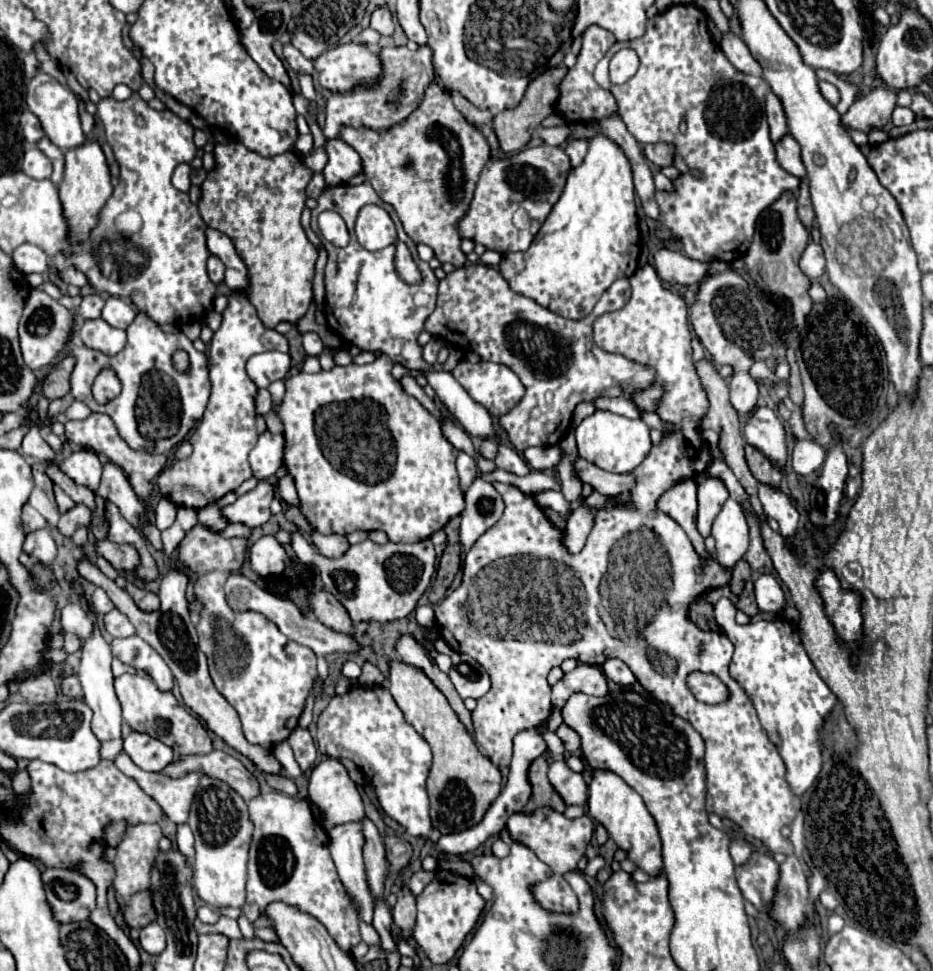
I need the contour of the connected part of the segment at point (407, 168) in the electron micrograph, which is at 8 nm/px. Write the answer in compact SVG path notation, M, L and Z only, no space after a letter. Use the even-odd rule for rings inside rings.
M432 82L422 104L404 122L384 132L374 132L370 128L344 128L342 138L362 156L366 180L372 184L378 196L396 210L406 234L416 244L430 246L440 264L450 262L454 268L462 268L466 264L466 254L460 250L462 238L458 234L458 222L468 212L482 166L490 160L490 146L484 134L456 110L450 94Z

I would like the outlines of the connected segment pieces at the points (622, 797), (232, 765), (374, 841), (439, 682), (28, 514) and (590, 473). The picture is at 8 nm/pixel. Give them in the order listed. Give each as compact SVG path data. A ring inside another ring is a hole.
M594 770L592 782L588 786L588 812L596 822L600 822L608 830L614 842L628 852L628 858L634 860L640 870L650 876L658 876L662 872L662 844L656 822L650 816L642 796L612 770Z
M212 750L210 754L204 754L204 756L180 756L180 762L168 764L162 772L172 778L178 778L192 770L202 772L210 778L224 780L246 802L252 800L256 794L260 794L260 784L254 778L254 774L238 758L220 750Z
M362 818L362 834L364 834L364 864L368 872L368 884L376 898L384 894L384 874L386 874L386 858L384 858L384 844L380 838L378 828L370 818Z
M402 634L402 636L396 640L396 652L398 652L398 656L400 656L402 662L420 668L420 670L436 684L436 688L448 698L450 706L456 710L458 718L460 718L462 724L468 728L468 732L474 734L474 730L472 730L472 720L470 720L470 712L464 708L464 702L462 702L462 698L456 694L456 688L452 686L450 678L448 678L448 676L436 666L436 662L428 656L426 648L424 648L412 634Z
M26 502L24 508L22 508L22 526L24 526L24 532L26 534L28 532L34 532L34 530L40 530L40 528L46 528L44 516L38 510L34 510L30 506L30 502Z
M584 458L576 460L576 472L582 482L590 484L594 490L598 490L604 496L628 494L632 490L632 486L636 486L636 478L632 478L632 474L606 472Z

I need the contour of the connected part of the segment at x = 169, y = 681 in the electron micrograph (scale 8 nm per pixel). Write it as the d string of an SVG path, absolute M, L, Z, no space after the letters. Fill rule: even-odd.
M140 636L114 638L112 640L112 654L132 668L144 670L156 682L158 690L172 692L174 676L170 672L170 668L160 658L160 654L154 648L150 648Z

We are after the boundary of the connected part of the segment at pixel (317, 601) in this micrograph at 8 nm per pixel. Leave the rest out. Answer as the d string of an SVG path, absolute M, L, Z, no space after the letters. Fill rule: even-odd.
M326 590L314 592L312 594L312 610L324 626L328 626L336 632L342 632L342 634L352 634L352 630L354 630L352 620L348 618L344 606L330 592L326 592Z

